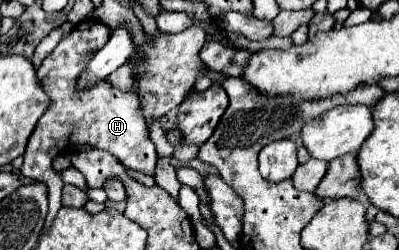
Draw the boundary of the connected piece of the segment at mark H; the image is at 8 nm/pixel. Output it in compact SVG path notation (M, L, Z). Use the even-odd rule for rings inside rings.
M84 20L76 24L76 28L60 40L54 52L40 64L38 80L50 94L50 108L38 120L34 134L30 136L28 148L24 152L24 164L20 172L25 177L46 184L48 189L48 216L44 222L42 234L46 234L54 222L54 218L62 207L63 181L58 172L52 168L52 160L58 154L72 152L72 148L92 146L98 150L106 150L114 154L124 166L144 172L148 176L156 174L156 150L150 140L146 120L142 120L142 112L138 112L138 96L134 92L122 92L114 88L108 80L98 80L94 88L86 88L86 92L74 92L74 80L78 80L78 72L86 68L92 56L104 48L110 36L110 28L96 20Z

